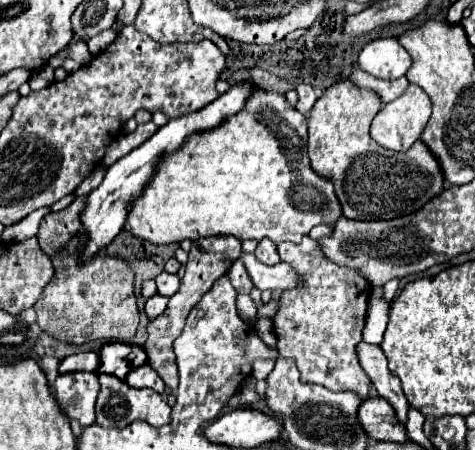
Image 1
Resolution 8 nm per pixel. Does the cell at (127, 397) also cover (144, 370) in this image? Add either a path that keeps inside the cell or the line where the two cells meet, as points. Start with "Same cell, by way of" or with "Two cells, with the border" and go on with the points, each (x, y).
Two cells, with the border (125, 380), (128, 383), (128, 386), (131, 386), (132, 388), (149, 388), (155, 390), (158, 394), (165, 396)

